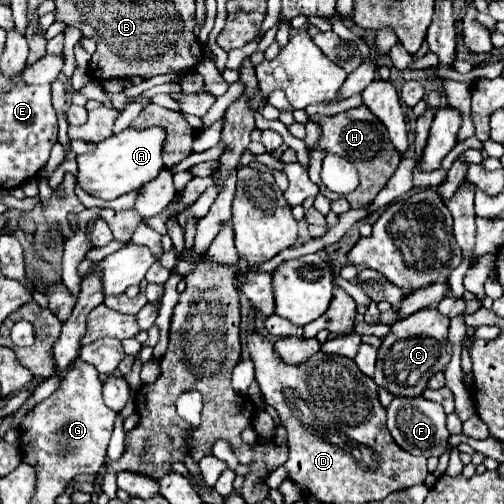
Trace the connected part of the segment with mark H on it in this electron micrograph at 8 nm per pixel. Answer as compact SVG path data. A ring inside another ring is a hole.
M358 106L358 108L352 108L348 112L340 112L336 116L322 116L322 114L312 114L310 116L312 122L320 124L320 138L318 138L318 144L316 148L310 152L310 178L312 182L316 182L320 186L320 192L334 200L338 198L334 192L328 192L328 188L322 184L320 180L320 168L322 168L322 158L328 154L328 152L334 152L334 154L340 154L342 158L350 160L358 174L360 174L360 184L358 188L348 194L348 202L352 208L364 208L368 204L374 202L376 194L388 184L390 176L396 172L398 164L400 164L400 154L392 148L390 140L388 140L388 132L384 128L384 124L364 106Z

